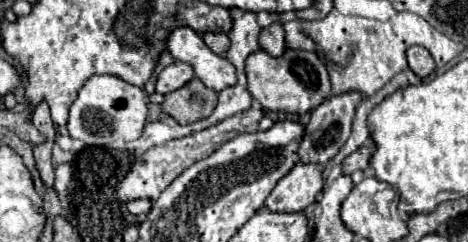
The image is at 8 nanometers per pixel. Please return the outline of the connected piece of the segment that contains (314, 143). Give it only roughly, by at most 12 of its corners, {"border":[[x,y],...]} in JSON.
{"border":[[358,93],[312,111],[302,163],[326,165],[350,137]]}

